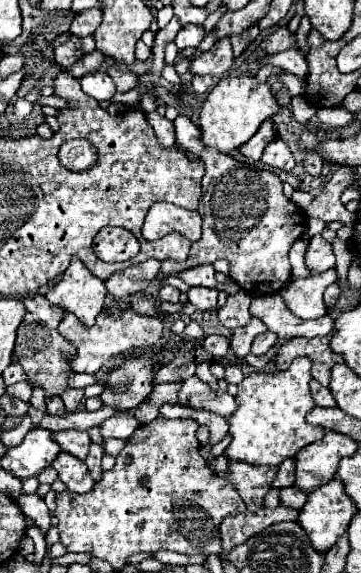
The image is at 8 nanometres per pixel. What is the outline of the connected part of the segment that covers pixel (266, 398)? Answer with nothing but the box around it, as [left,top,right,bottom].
[226,357,324,465]

